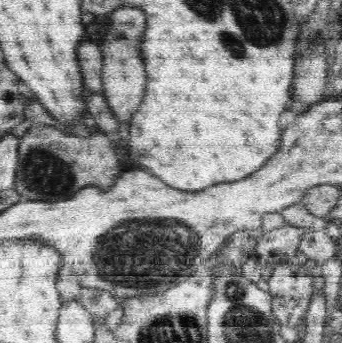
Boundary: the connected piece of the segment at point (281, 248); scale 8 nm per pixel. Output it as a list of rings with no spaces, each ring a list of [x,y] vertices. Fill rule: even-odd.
[[[289,224],[263,231],[255,244],[254,256],[261,266],[269,269],[275,269],[281,263],[294,263],[297,261],[300,239],[305,232],[304,228]]]

